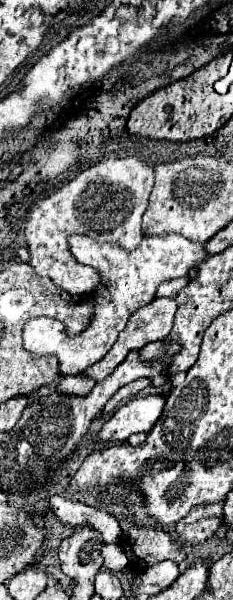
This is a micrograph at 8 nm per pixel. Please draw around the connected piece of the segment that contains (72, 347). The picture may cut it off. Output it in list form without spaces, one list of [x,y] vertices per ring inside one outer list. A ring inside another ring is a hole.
[[[169,233],[169,235],[145,235],[143,243],[127,253],[121,247],[107,245],[107,243],[95,243],[93,239],[87,239],[87,235],[73,235],[69,239],[71,253],[79,263],[91,265],[103,275],[103,285],[93,291],[97,295],[95,313],[91,317],[89,327],[75,337],[65,335],[65,327],[51,317],[37,317],[31,319],[23,329],[23,345],[27,345],[27,351],[37,355],[55,355],[61,363],[61,373],[65,375],[79,375],[83,373],[89,363],[97,363],[115,343],[119,331],[125,327],[127,319],[133,311],[139,307],[151,303],[155,297],[157,287],[163,281],[185,277],[191,267],[199,267],[207,257],[207,241],[191,241],[183,235]]]

